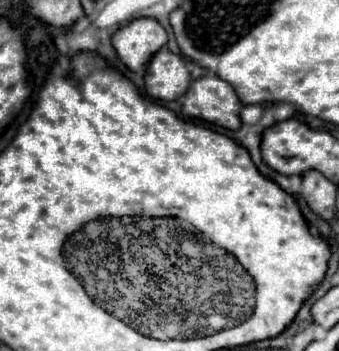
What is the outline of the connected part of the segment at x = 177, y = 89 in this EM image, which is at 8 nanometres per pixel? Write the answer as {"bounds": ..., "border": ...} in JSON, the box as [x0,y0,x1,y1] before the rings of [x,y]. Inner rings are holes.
{"bounds":[146,49,190,101],"border":[[[168,49],[158,51],[146,69],[146,93],[160,101],[172,101],[186,93],[190,85],[190,73],[186,71],[182,57]]]}

